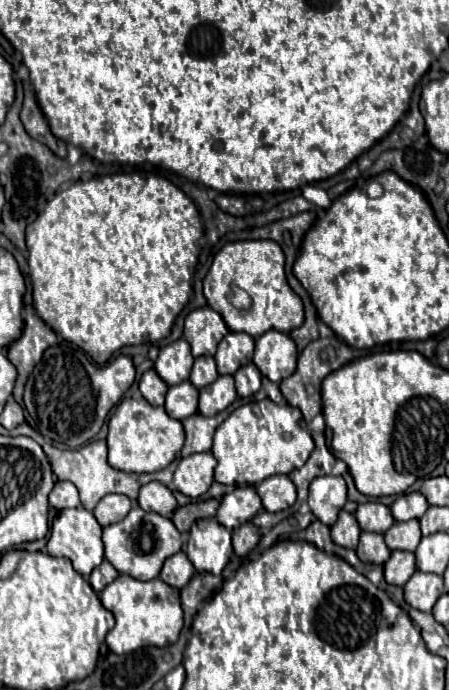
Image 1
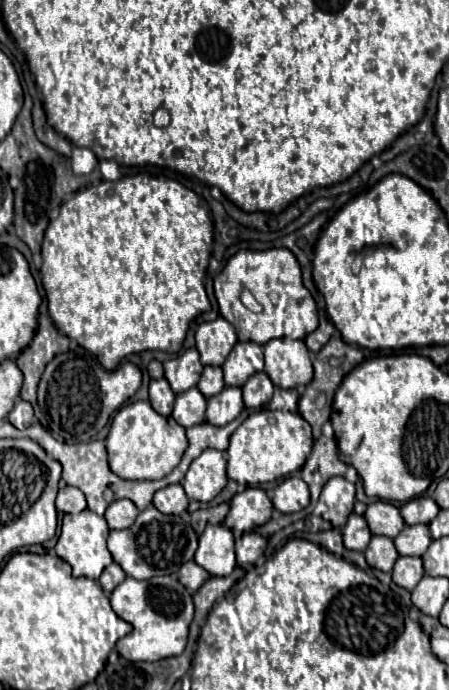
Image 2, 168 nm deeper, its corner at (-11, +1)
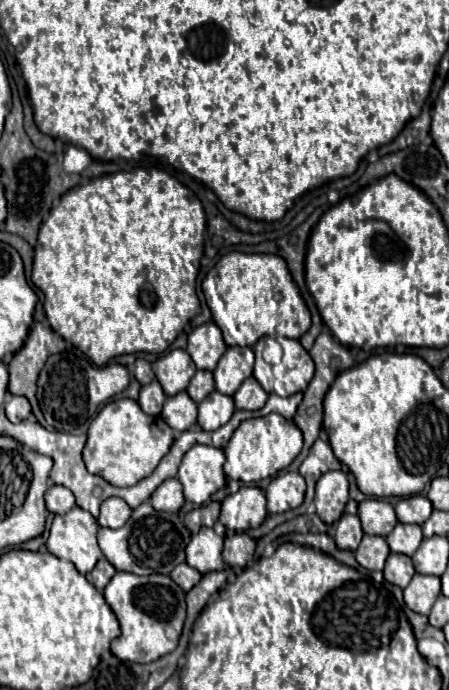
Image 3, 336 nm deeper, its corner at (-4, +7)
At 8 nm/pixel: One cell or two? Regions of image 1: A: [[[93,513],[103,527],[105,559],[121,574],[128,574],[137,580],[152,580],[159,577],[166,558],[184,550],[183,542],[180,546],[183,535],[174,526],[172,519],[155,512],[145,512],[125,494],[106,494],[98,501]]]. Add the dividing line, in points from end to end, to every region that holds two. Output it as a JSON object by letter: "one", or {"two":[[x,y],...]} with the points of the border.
{"A":{"two":[[134,503],[124,517],[103,527]]}}

